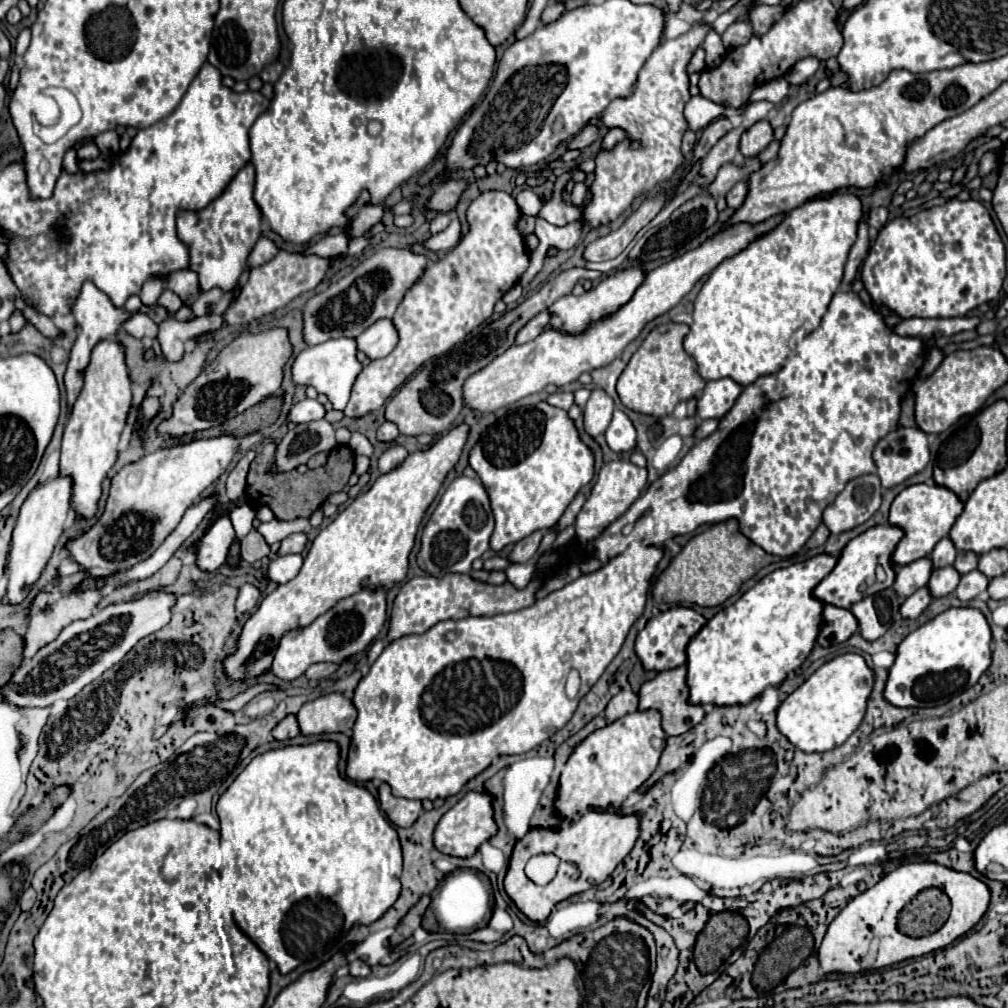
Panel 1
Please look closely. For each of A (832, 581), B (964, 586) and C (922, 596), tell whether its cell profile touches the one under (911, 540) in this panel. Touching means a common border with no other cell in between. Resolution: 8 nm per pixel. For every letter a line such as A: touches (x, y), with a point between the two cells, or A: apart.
A: touches (896, 544)
B: apart
C: apart

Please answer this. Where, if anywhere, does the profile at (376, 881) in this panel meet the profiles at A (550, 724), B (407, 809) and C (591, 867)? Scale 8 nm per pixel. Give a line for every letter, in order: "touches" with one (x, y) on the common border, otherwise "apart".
A: touches (353, 780)
B: touches (383, 812)
C: apart

